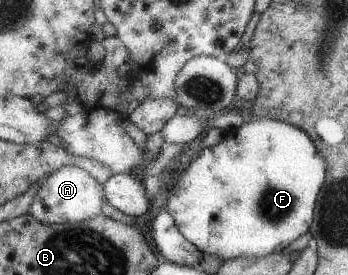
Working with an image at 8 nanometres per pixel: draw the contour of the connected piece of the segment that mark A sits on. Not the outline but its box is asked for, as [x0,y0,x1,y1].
[29,165,104,224]

